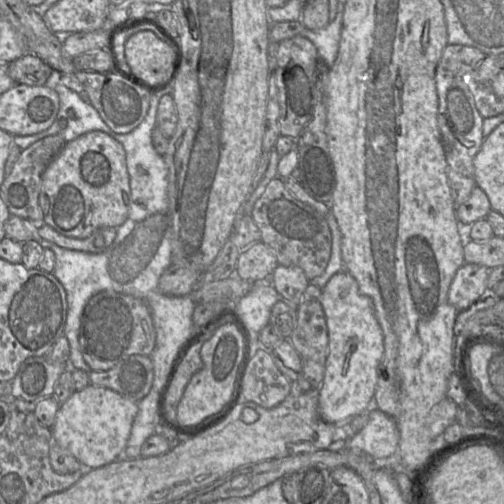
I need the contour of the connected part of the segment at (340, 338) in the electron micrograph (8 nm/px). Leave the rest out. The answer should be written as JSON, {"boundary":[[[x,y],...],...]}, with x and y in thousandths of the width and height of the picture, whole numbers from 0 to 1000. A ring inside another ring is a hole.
{"boundary":[[[685,534],[663,544],[637,575],[651,698],[641,756],[629,774],[631,819],[651,839],[708,825],[742,804],[750,726],[762,702],[762,667],[738,595],[712,577],[706,554]]]}

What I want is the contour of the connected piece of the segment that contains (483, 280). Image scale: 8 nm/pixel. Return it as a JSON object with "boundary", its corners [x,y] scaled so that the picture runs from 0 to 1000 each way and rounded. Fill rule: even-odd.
{"boundary":[[[923,520],[895,560],[889,599],[909,617],[929,613],[968,579],[970,538],[964,528]]]}

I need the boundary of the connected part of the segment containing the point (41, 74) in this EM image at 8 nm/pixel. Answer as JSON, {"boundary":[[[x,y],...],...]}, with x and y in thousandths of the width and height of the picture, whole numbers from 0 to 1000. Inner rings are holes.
{"boundary":[[[63,105],[18,125],[18,149],[30,167],[56,171],[87,171],[109,159],[109,141]]]}

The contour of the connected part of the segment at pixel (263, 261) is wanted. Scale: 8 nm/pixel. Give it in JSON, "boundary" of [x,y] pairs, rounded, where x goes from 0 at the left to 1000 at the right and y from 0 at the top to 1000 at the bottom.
{"boundary":[[[516,476],[476,498],[466,546],[494,560],[534,558],[552,526],[550,512],[538,492]]]}

